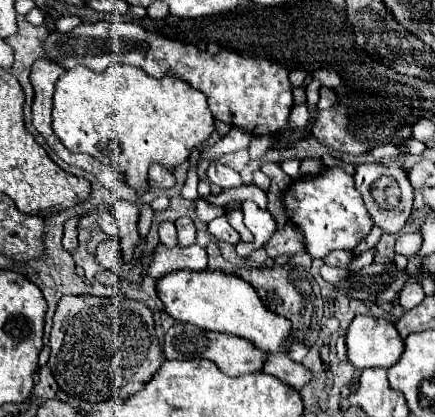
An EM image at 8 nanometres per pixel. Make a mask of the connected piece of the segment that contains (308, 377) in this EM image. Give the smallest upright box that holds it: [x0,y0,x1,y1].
[262,354,314,390]

